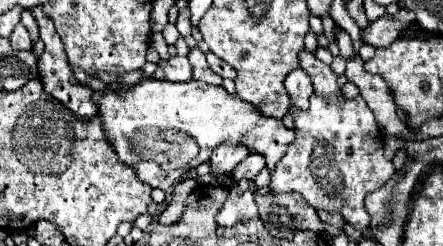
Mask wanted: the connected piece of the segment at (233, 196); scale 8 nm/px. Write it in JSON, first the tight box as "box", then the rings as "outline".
{"box":[216,180,258,226],"outline":[[[242,180],[238,182],[238,188],[230,188],[230,194],[220,208],[216,222],[220,226],[234,226],[252,218],[258,218],[258,204],[254,200],[254,192],[250,190],[250,180]]]}

